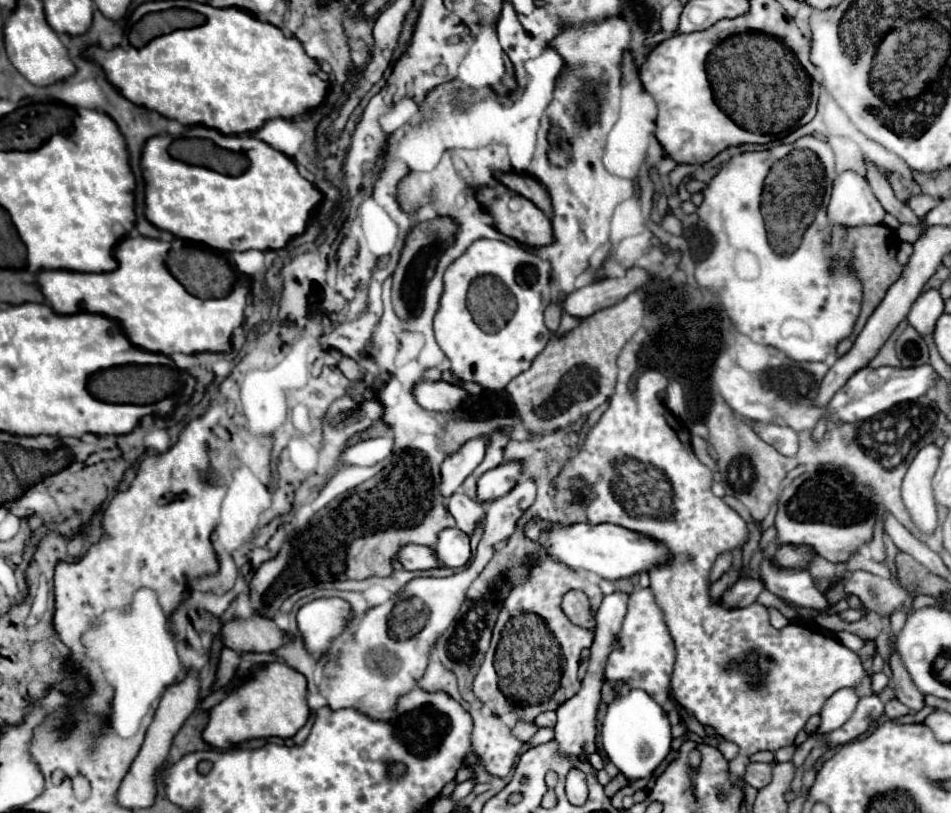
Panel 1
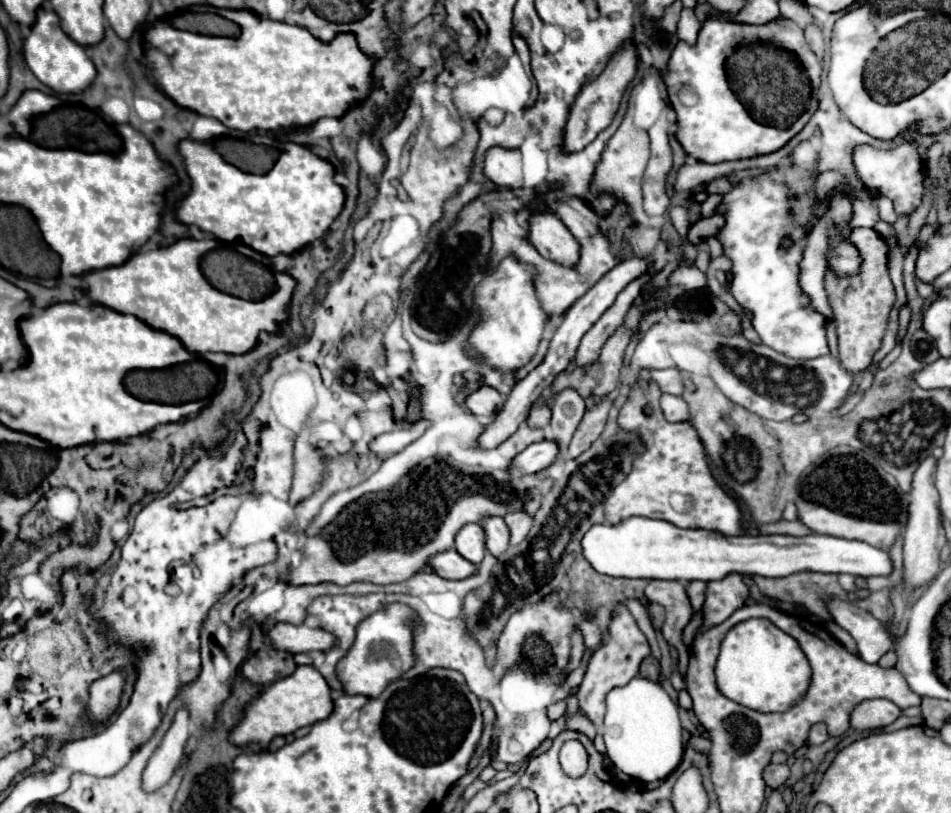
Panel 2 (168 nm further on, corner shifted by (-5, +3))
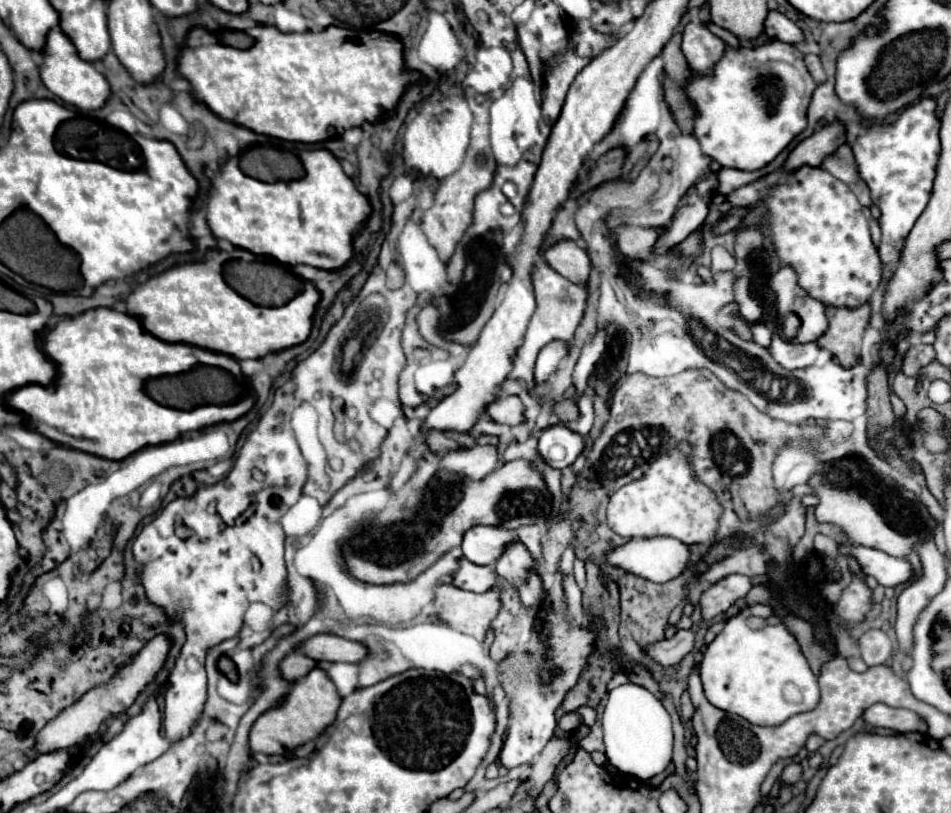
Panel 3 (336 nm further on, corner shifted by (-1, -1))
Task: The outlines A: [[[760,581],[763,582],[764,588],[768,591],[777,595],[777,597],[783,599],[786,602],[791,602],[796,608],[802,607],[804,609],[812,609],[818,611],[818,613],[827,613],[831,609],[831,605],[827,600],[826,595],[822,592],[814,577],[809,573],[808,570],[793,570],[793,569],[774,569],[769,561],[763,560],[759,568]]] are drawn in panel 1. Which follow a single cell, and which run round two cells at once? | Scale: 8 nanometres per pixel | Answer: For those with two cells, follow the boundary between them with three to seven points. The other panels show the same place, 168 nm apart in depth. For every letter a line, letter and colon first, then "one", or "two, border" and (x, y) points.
A: one

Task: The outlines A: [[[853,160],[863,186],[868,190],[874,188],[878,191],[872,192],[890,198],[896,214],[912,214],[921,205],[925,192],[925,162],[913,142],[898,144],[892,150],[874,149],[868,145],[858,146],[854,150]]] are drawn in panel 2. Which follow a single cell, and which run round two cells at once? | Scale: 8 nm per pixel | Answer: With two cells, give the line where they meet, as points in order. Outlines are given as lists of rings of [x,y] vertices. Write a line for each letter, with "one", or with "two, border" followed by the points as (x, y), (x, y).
A: one

